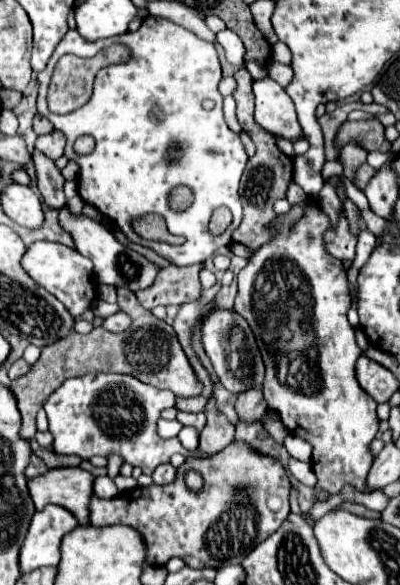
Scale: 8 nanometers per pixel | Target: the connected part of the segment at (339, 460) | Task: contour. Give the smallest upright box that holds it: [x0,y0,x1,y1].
[234,201,378,495]

